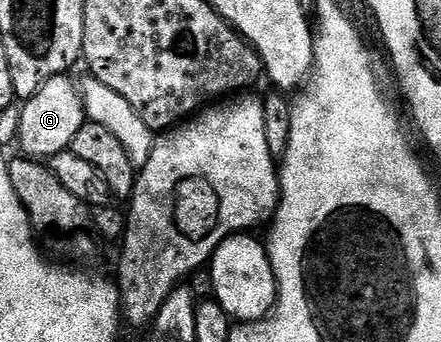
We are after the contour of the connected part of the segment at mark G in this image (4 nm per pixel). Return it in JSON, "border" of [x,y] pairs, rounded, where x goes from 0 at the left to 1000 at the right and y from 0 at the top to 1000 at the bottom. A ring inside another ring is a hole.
{"border":[[[136,222],[111,234],[91,263],[50,301],[52,325],[43,333],[43,427],[54,453],[82,468],[111,468],[129,444],[156,439],[166,398],[188,371],[193,336],[188,330],[188,278],[181,254],[159,240],[159,225]]]}

